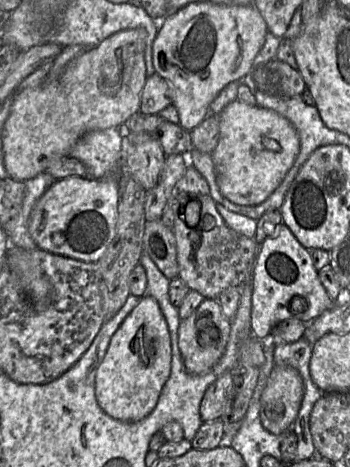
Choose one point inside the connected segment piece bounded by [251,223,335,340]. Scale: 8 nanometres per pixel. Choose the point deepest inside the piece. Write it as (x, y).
(284, 269)

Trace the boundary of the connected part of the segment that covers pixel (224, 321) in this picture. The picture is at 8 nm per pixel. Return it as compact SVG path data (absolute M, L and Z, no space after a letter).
M204 299L187 318L181 319L178 328L178 347L186 371L192 375L210 372L223 356L230 338L231 320L222 312L220 303L214 299Z

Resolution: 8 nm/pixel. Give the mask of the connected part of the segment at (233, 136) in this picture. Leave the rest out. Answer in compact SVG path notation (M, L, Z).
M232 101L220 113L219 140L212 152L221 194L238 205L263 203L282 183L299 152L300 138L288 119L271 109Z

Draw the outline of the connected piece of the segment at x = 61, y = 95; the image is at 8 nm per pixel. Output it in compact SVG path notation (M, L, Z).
M141 28L114 33L73 59L57 79L48 79L35 88L20 92L13 100L2 130L4 167L10 178L26 181L44 173L48 162L68 156L76 142L87 132L118 127L139 113L146 83L146 31Z

